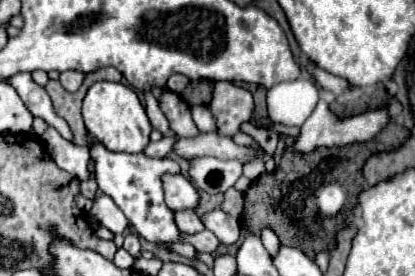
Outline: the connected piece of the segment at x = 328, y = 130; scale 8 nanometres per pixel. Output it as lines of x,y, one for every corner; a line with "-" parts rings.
319,99
317,107
313,109
311,117
301,125
301,131
299,131
299,137
297,141
291,145
291,153
299,153
299,155
307,155
307,153
313,153
315,149
319,147
345,147
345,145
351,145
351,143
359,143
359,141
371,141
375,139
389,123
389,113
387,113
387,107
381,107
381,109
375,109
375,111
365,111
361,115
353,115
353,117
337,117
329,105

